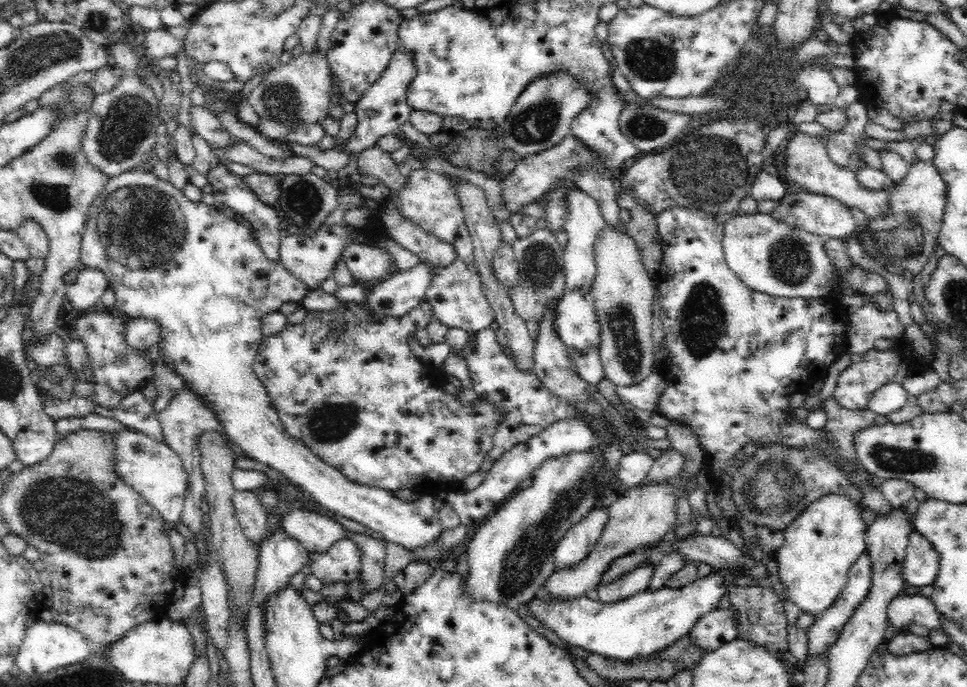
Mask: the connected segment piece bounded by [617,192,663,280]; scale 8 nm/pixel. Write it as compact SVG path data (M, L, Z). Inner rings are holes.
M630 193L617 194L617 201L620 208L631 212L630 224L624 230L639 249L649 276L657 279L663 254L655 215L642 208Z

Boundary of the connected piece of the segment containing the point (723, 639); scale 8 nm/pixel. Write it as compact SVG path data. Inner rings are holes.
M708 612L702 616L694 626L688 636L691 644L705 655L716 652L722 645L733 642L736 639L737 631L734 628L734 612Z

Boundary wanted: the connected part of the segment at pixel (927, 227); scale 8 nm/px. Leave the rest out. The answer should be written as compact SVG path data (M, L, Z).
M919 159L909 164L908 173L893 183L888 203L888 212L881 216L868 216L868 231L856 231L854 238L863 252L870 255L880 266L906 275L912 283L928 259L934 253L943 219L944 204L947 202L946 183L940 177L933 162Z

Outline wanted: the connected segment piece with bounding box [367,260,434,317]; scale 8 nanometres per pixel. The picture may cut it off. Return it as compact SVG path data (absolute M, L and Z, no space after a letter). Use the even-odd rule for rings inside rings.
M420 260L414 268L394 273L367 296L371 312L382 316L402 317L420 304L433 275L432 264Z

